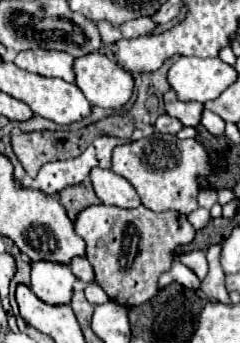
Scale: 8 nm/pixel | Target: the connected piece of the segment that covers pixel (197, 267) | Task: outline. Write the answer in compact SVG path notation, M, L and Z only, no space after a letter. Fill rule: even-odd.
M191 251L191 253L183 253L183 255L179 255L175 261L179 261L179 263L183 263L183 265L191 267L199 279L203 279L203 277L207 275L207 271L209 271L207 257L205 257L205 253L203 253L203 251Z

